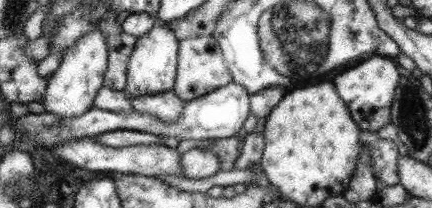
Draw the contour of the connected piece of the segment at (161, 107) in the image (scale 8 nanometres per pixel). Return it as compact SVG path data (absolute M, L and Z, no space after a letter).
M173 90L159 94L142 94L129 100L137 112L152 114L163 122L178 120L184 111L184 100L181 100Z

